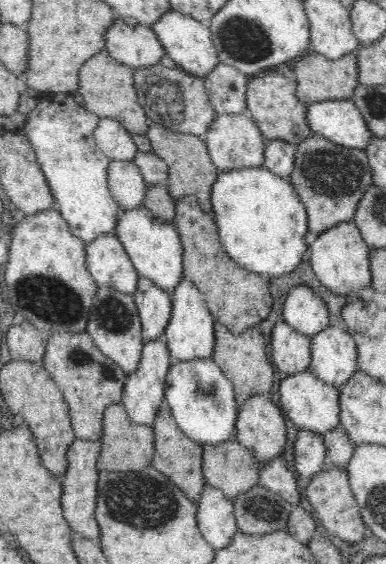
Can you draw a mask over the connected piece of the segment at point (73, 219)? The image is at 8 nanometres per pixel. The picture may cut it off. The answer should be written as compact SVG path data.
M45 93L39 105L29 112L29 119L21 132L27 136L31 147L35 150L36 163L39 164L39 169L43 172L48 187L51 188L53 209L63 216L73 235L87 243L91 242L97 234L115 234L116 213L119 213L120 207L108 188L107 173L110 159L103 153L94 138L95 127L100 117L89 111L79 98L69 99L71 96L73 93Z

